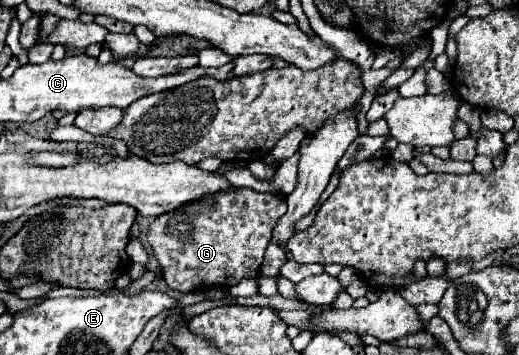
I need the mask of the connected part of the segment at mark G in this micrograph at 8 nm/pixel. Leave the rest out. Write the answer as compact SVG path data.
M234 188L234 192L212 192L200 200L182 204L174 212L158 216L150 226L148 242L160 262L160 270L170 288L192 292L202 286L232 286L246 276L260 274L272 230L284 212L286 200L280 194L260 196L254 194L252 188Z

